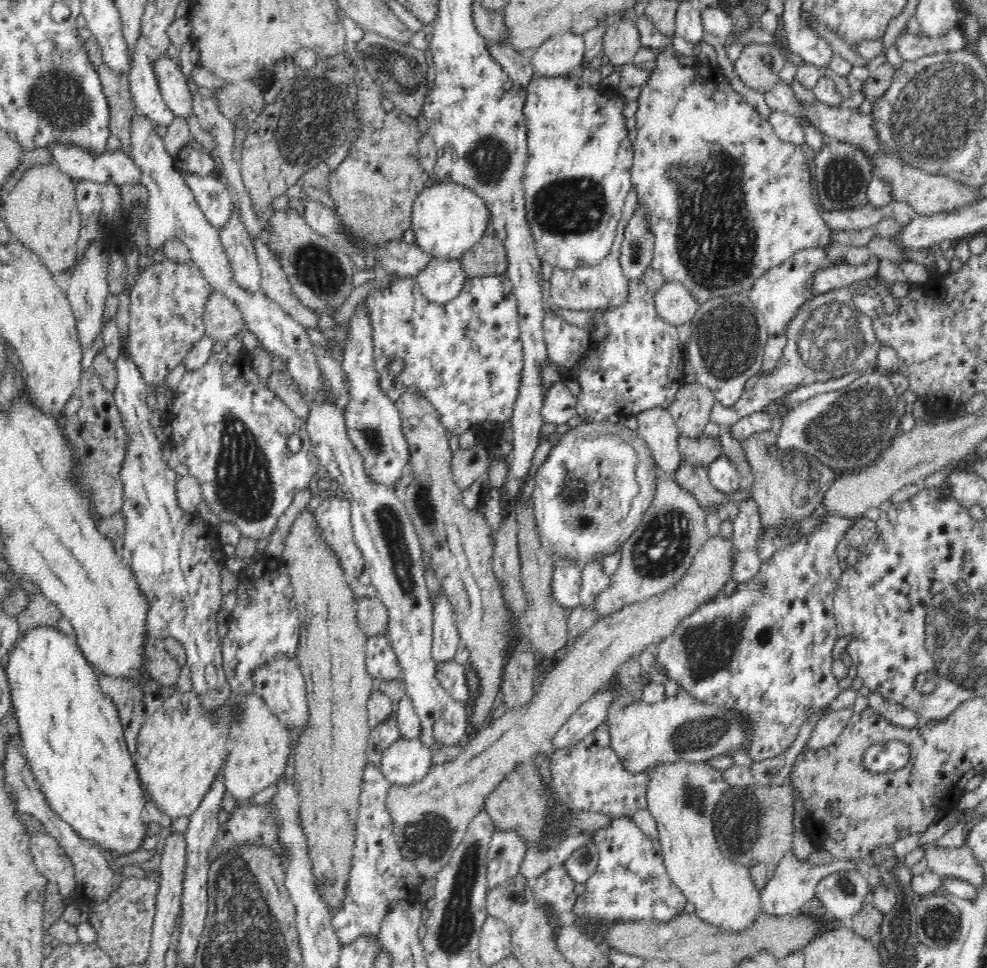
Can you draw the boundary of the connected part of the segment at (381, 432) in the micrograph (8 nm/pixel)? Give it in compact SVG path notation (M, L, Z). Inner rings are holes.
M362 302L356 306L348 327L348 340L341 367L349 378L349 401L344 410L345 427L348 438L356 451L364 459L364 469L368 477L376 483L395 488L395 482L402 474L402 468L409 461L409 446L402 432L400 412L380 388L379 374L375 369L372 321L369 311Z

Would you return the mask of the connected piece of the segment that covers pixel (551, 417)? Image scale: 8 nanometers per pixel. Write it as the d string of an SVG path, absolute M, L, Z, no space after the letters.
M558 382L545 390L541 416L543 423L562 425L576 415L577 398L564 383Z

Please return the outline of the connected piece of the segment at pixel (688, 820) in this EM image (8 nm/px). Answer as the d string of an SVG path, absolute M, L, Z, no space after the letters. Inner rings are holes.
M704 761L657 763L646 772L649 774L646 805L656 820L663 863L673 884L694 905L694 913L704 922L728 932L746 930L763 909L760 891L750 874L722 854L714 836L712 814L724 792L732 790L724 781L724 772Z

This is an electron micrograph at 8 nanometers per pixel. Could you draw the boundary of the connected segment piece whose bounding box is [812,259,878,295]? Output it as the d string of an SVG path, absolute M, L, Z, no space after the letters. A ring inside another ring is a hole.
M872 259L864 265L846 265L842 262L838 266L818 270L812 282L812 292L814 295L822 295L825 292L874 277L877 274L877 268L876 259Z

